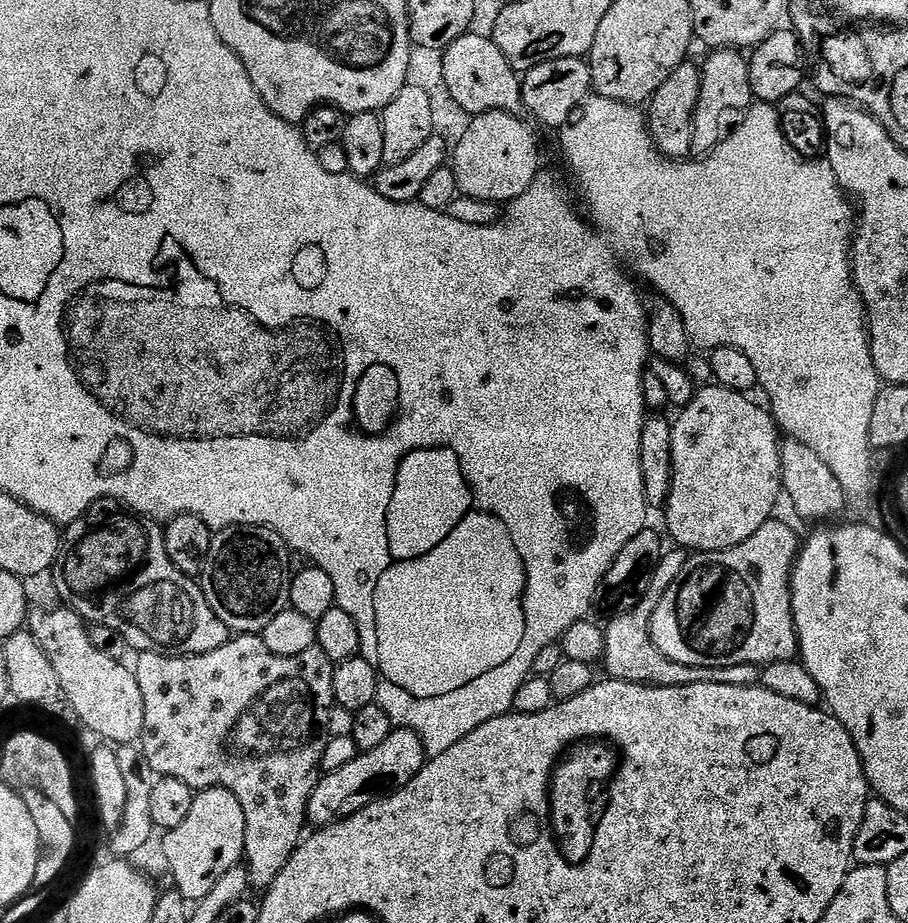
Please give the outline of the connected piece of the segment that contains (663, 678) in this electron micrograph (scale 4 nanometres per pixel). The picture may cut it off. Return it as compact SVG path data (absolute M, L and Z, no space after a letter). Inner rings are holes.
M684 550L665 551L663 558L658 562L658 570L654 570L654 582L650 582L650 590L646 590L642 602L638 602L638 606L634 606L634 610L630 610L621 616L613 616L607 621L608 624L606 624L604 628L604 659L602 661L602 668L608 671L605 673L607 673L611 679L630 682L631 684L648 684L652 688L690 686L691 684L717 684L718 686L759 685L761 669L757 667L757 665L743 664L742 666L726 666L725 668L682 666L678 662L666 658L666 654L662 654L662 650L658 650L658 646L654 646L654 642L652 641L652 619L654 618L654 610L658 610L658 606L662 602L666 590L670 590L674 578L678 578L678 574L682 574L682 566L688 561L688 557L689 553Z

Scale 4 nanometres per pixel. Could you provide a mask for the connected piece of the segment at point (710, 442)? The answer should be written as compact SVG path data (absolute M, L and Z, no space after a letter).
M704 386L685 408L679 409L672 425L674 462L672 489L666 505L668 532L673 545L697 552L725 552L746 542L766 521L773 519L776 503L782 500L780 445L782 433L767 407L759 408L743 392L719 386Z

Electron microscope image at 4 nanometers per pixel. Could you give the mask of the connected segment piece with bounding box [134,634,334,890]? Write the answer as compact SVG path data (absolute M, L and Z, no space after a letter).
M240 634L229 639L218 650L212 650L210 654L198 654L197 656L173 656L163 652L141 652L136 657L136 681L138 690L142 690L142 702L146 706L146 722L144 723L144 735L142 747L150 766L154 766L157 777L169 776L178 778L178 782L186 782L193 790L206 788L225 788L242 802L242 810L246 814L246 838L244 839L244 860L248 870L248 879L253 889L267 890L282 874L282 866L290 862L294 850L300 841L305 839L306 825L308 824L308 803L310 796L314 794L316 784L322 775L320 763L324 753L324 745L328 743L328 723L330 722L330 710L334 706L332 695L334 694L334 678L332 669L334 661L326 658L326 654L318 647L305 650L303 654L294 654L294 658L286 658L278 654L270 654L266 650L266 642L260 634Z

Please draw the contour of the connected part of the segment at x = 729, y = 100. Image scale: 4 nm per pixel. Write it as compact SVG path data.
M717 48L707 53L708 61L702 64L700 77L702 90L698 98L698 106L694 114L694 142L692 151L696 154L707 154L720 143L722 131L720 123L724 116L731 112L743 113L752 107L754 97L750 86L749 57L735 48Z

